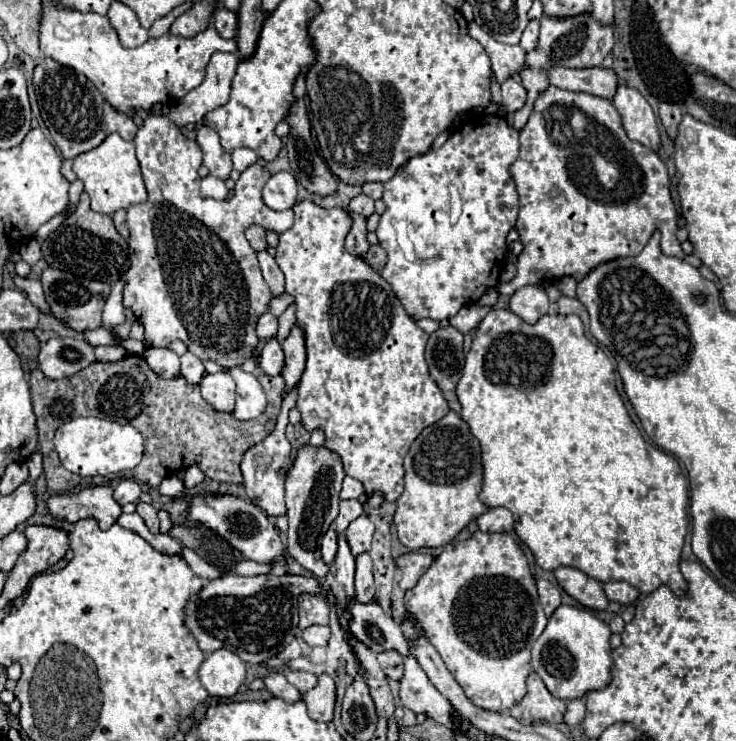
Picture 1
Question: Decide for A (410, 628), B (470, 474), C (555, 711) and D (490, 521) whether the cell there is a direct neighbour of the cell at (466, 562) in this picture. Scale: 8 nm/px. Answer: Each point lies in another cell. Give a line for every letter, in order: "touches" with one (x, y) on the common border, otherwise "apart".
A: touches (417, 622)
B: touches (447, 544)
C: touches (525, 692)
D: touches (494, 532)

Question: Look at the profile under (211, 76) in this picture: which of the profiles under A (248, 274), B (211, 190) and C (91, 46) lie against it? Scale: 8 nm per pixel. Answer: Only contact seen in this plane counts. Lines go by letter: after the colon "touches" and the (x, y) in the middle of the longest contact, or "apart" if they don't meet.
A: touches (173, 122)
B: apart
C: touches (204, 74)

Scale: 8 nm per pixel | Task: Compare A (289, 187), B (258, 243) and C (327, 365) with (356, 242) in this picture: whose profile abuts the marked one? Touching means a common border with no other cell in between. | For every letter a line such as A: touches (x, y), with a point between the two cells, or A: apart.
A: apart
B: apart
C: touches (344, 241)

